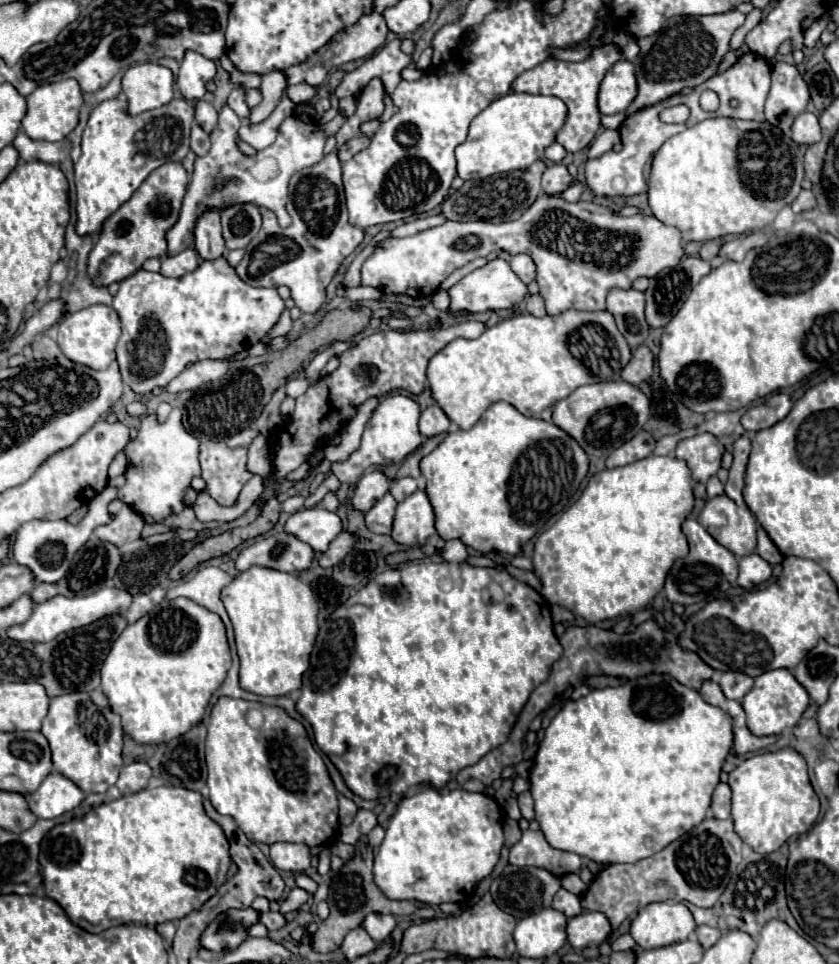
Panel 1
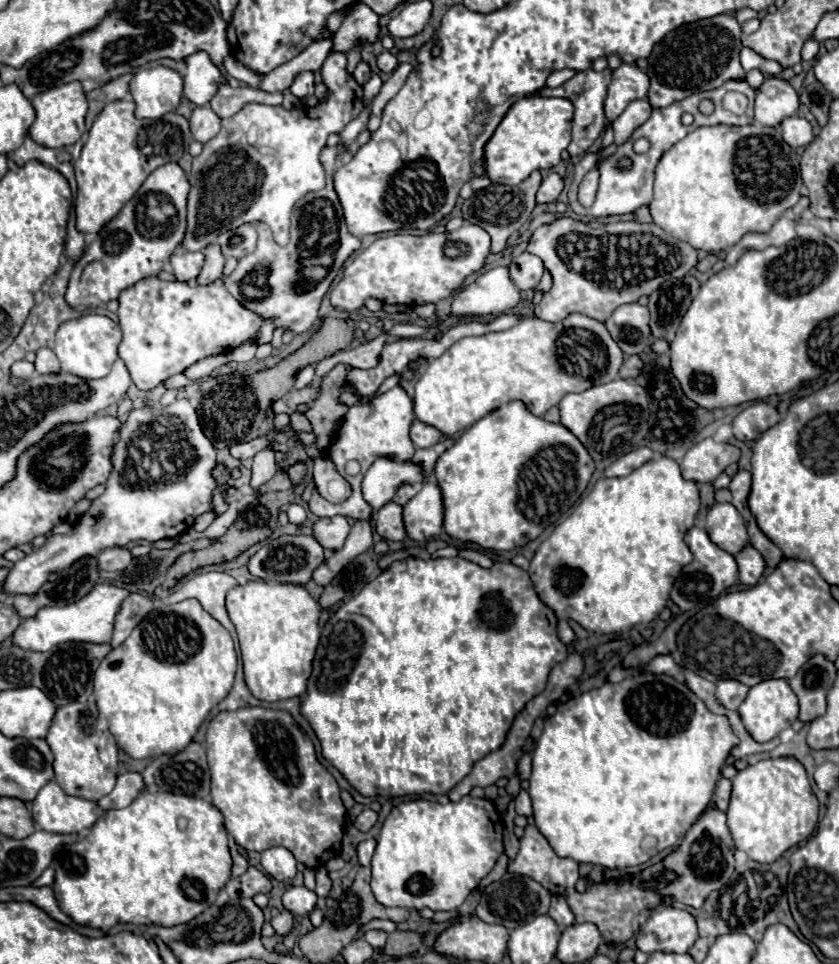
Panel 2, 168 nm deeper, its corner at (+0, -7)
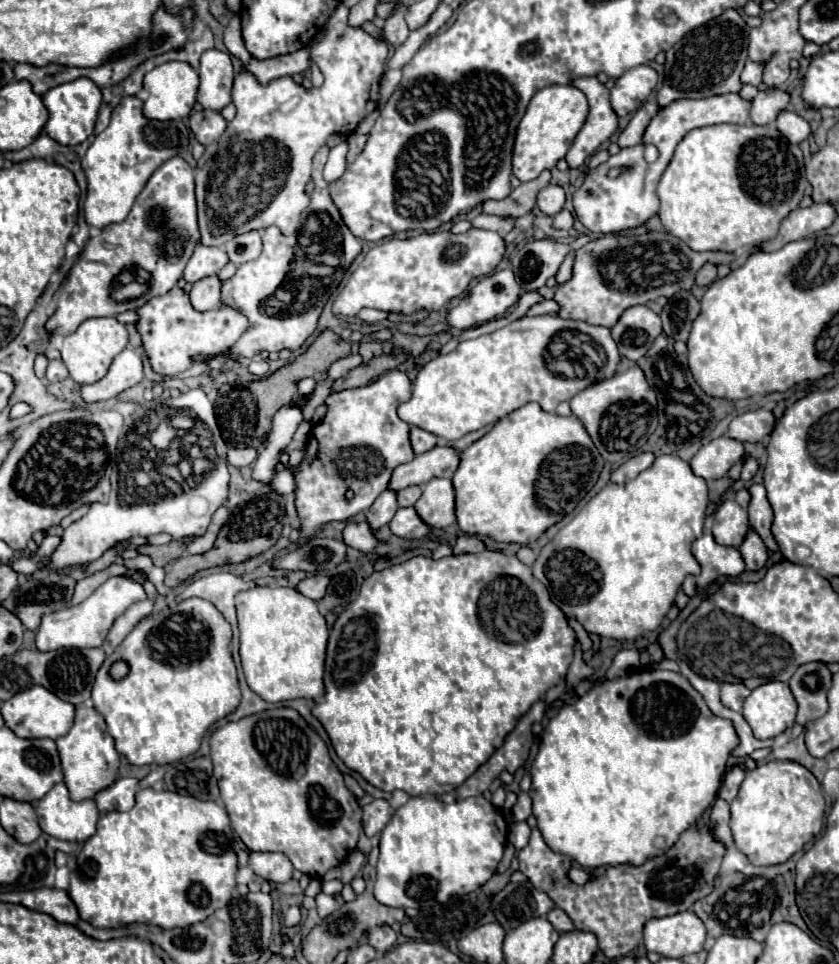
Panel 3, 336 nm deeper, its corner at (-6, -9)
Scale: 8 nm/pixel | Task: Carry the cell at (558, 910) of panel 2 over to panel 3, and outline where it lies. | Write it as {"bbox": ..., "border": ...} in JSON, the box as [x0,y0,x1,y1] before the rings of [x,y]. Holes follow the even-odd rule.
{"bbox":[547,908,575,934],"border":[[[553,908],[553,910],[547,914],[547,920],[549,920],[549,922],[553,924],[553,928],[555,928],[557,932],[561,932],[561,934],[575,930],[571,918],[569,918],[561,908]]]}

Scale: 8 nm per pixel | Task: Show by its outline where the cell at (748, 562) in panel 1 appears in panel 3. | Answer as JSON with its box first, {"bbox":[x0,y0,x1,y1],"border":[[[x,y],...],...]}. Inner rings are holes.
{"bbox":[739,528,769,570],"border":[[[749,528],[743,544],[739,546],[739,552],[743,554],[743,560],[747,564],[747,570],[761,570],[765,566],[767,558],[769,558],[767,546],[763,544],[761,536],[753,528]]]}

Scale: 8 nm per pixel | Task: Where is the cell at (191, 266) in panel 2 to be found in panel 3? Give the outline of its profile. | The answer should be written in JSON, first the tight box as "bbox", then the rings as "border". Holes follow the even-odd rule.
{"bbox":[183,244,229,284],"border":[[[197,244],[197,248],[195,248],[187,268],[185,268],[183,278],[193,284],[193,282],[197,282],[201,278],[217,274],[227,262],[229,262],[229,258],[227,258],[227,252],[223,248]]]}

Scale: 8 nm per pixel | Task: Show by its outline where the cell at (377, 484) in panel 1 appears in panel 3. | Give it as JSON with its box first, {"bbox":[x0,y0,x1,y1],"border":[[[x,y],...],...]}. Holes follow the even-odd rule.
{"bbox":[389,444,459,492],"border":[[[437,444],[429,452],[417,454],[411,462],[395,468],[389,488],[399,492],[413,484],[427,484],[431,478],[451,478],[459,466],[459,452],[453,446]]]}

